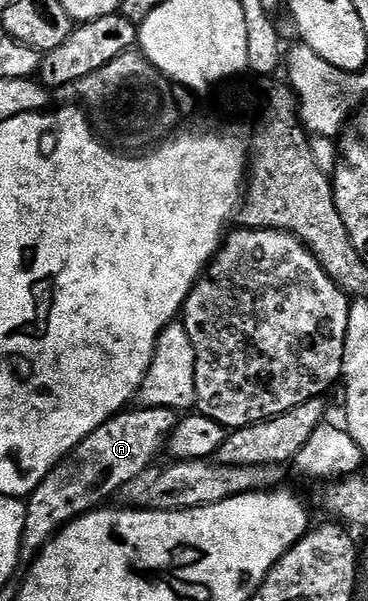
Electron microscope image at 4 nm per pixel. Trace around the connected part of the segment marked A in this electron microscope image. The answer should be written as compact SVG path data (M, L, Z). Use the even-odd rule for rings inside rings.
M138 406L131 407L123 412L115 414L101 427L91 432L85 440L78 445L67 457L55 465L53 471L49 473L36 487L31 496L26 500L25 526L22 531L21 547L19 548L20 558L24 562L30 563L38 557L40 550L52 540L60 529L74 521L76 517L90 512L100 506L103 499L113 497L125 483L139 475L158 458L156 457L161 449L166 448L170 442L171 433L179 422L178 412L174 409L161 408L159 406Z

